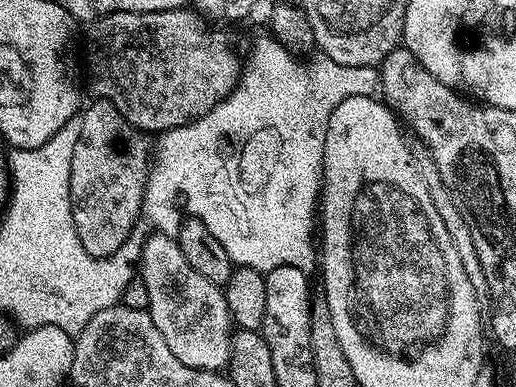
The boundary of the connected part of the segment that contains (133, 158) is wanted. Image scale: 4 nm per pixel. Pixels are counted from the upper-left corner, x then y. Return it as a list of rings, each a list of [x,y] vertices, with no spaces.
[[[94,99],[92,103],[89,109],[86,107],[80,113],[79,142],[75,142],[75,158],[71,162],[71,210],[83,250],[92,256],[106,257],[115,254],[115,250],[122,248],[126,240],[134,235],[137,216],[139,220],[142,215],[145,183],[149,181],[151,167],[151,140],[146,133],[129,125],[111,102]]]

